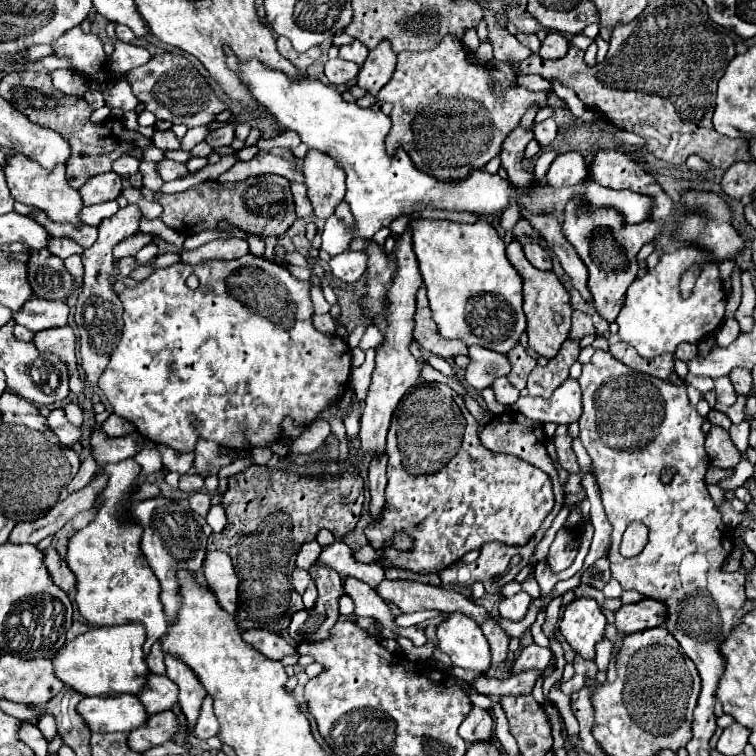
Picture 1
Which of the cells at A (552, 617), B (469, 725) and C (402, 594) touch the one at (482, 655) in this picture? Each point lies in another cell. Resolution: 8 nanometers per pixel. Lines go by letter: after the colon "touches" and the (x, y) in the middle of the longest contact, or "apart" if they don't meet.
A: apart
B: apart
C: touches (466, 615)

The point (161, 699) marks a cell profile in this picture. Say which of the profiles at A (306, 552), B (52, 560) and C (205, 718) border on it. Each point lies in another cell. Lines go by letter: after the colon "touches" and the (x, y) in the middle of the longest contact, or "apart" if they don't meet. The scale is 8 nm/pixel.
A: apart
B: apart
C: apart

